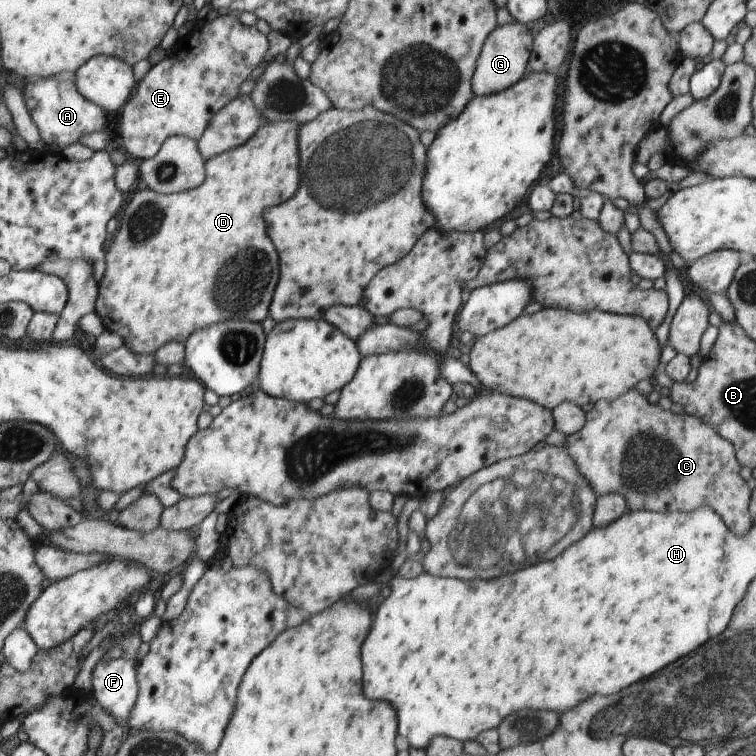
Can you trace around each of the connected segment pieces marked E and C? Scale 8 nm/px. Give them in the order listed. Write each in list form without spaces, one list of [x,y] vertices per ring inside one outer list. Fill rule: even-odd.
[[[234,13],[218,16],[212,22],[200,22],[186,38],[178,38],[168,56],[151,67],[124,104],[120,134],[123,147],[132,160],[140,162],[152,158],[169,136],[184,135],[195,141],[201,140],[214,114],[234,100],[239,94],[239,86],[264,66],[264,56],[269,48],[267,36],[258,31],[256,26],[240,23],[238,15]]]
[[[630,389],[617,399],[594,403],[592,409],[585,414],[583,427],[578,432],[567,435],[563,447],[596,497],[618,493],[626,501],[629,510],[634,511],[649,509],[650,512],[690,512],[706,505],[713,508],[726,526],[737,535],[745,533],[754,523],[749,511],[752,489],[740,477],[742,467],[736,458],[734,445],[697,417],[663,410],[658,404],[648,402],[647,397],[635,389]]]

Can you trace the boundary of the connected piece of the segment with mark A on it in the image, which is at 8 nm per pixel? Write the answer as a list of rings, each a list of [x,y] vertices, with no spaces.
[[[69,75],[29,80],[22,90],[26,108],[39,128],[42,140],[48,145],[67,147],[80,142],[83,134],[106,130],[106,113],[78,92],[76,83]]]

